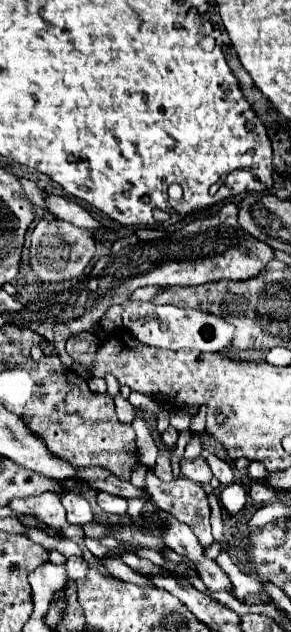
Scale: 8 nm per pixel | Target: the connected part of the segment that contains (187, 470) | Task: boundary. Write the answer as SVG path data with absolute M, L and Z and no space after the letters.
M196 457L192 461L186 461L182 459L180 463L180 469L182 469L182 475L200 483L200 485L206 485L208 479L212 479L212 471L208 467L208 463L202 459L202 457Z

